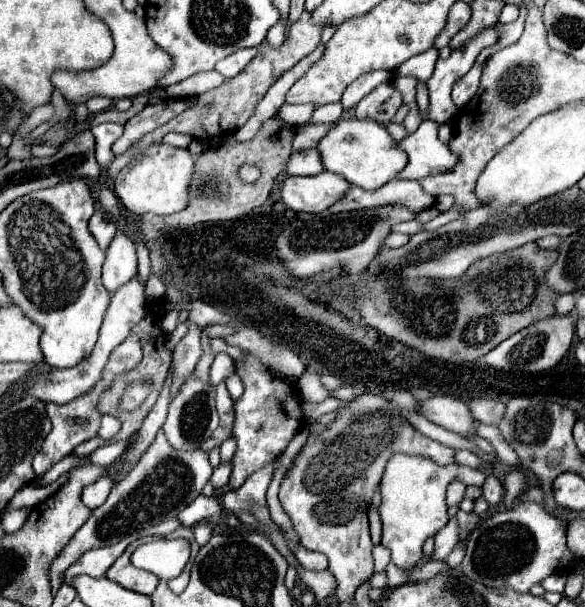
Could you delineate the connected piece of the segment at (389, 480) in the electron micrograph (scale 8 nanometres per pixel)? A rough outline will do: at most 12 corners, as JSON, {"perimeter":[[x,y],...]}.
{"perimeter":[[395,453],[381,481],[381,545],[413,569],[449,521],[447,485],[485,473]]}

